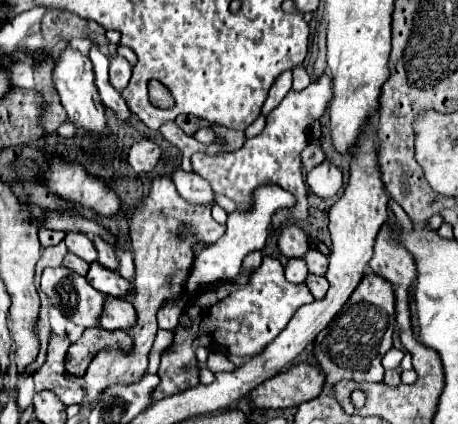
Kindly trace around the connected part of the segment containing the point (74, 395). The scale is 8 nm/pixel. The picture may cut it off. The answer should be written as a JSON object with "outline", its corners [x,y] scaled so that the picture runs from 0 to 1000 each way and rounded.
{"outline":[[[111,788],[103,849],[85,873],[72,877],[76,925],[116,920],[146,958],[151,953],[177,953],[186,943],[186,915],[177,915],[142,877],[142,835],[146,835],[151,816],[155,816],[155,807],[146,792]]]}

